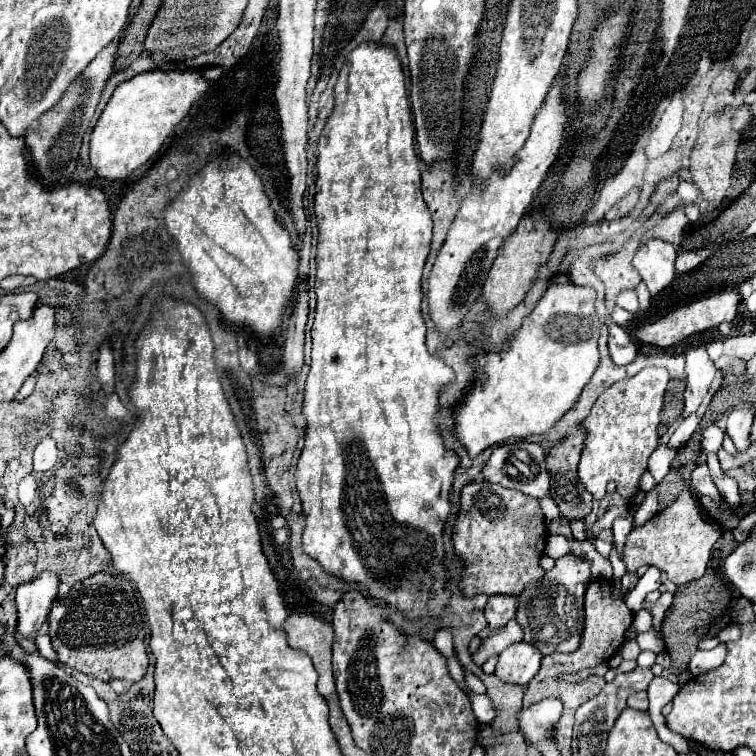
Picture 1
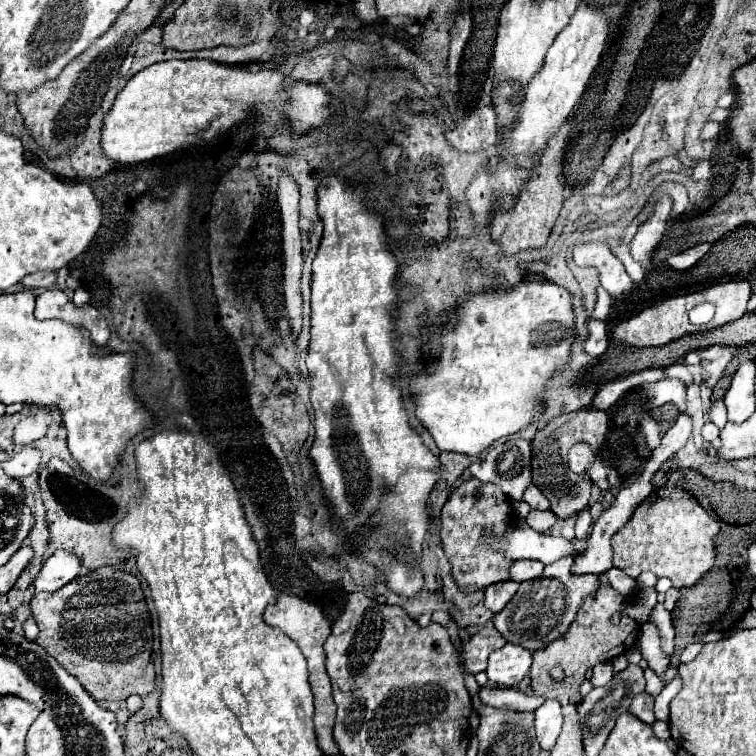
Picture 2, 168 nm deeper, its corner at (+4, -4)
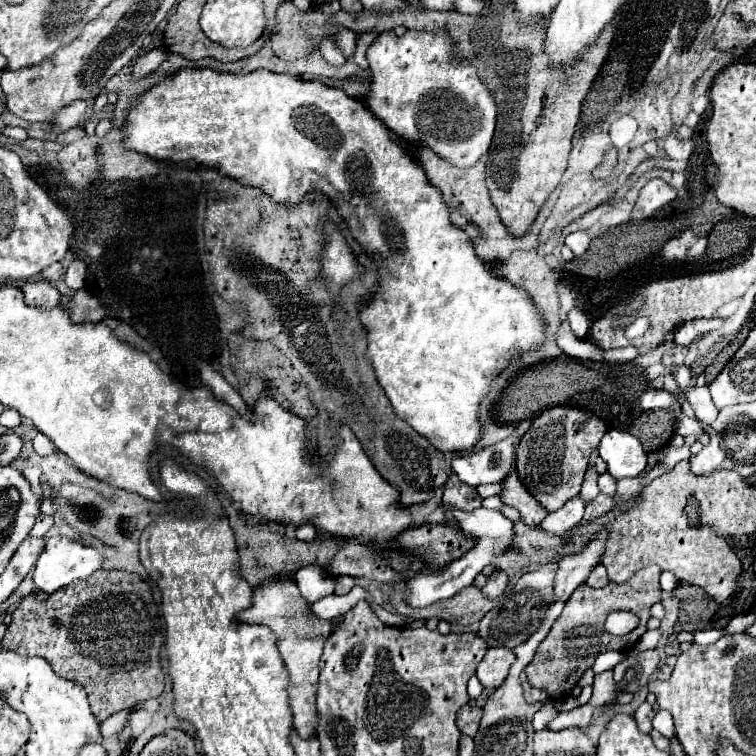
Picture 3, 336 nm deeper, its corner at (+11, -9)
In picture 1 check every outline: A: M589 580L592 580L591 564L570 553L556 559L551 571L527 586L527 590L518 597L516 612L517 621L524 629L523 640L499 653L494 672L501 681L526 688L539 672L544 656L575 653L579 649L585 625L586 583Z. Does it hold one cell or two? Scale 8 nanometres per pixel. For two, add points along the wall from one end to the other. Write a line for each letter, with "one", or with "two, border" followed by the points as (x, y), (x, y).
A: two, border (521, 640), (533, 644), (544, 655)

